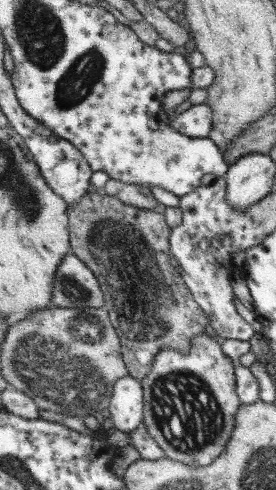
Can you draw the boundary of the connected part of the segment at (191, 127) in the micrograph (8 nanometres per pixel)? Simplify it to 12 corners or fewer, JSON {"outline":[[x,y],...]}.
{"outline":[[191,106],[172,121],[172,128],[193,139],[213,129],[213,108]]}

